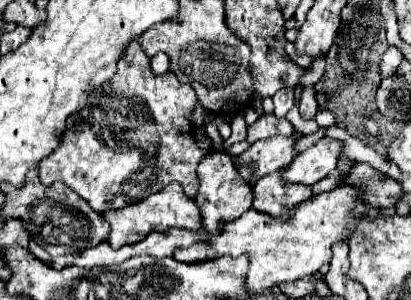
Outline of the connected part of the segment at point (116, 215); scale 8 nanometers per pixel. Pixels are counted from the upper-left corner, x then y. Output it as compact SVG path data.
M172 182L164 190L124 208L124 210L110 210L104 214L104 218L110 222L112 232L108 244L118 250L126 244L136 244L142 242L150 232L166 232L170 228L184 228L184 230L200 230L202 228L202 214L194 202L194 198L188 198L182 190L180 184Z

